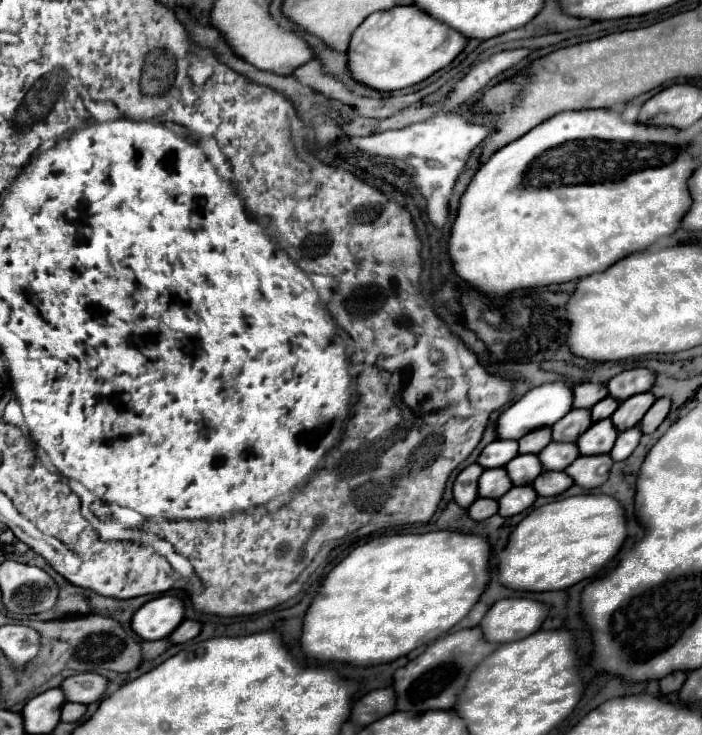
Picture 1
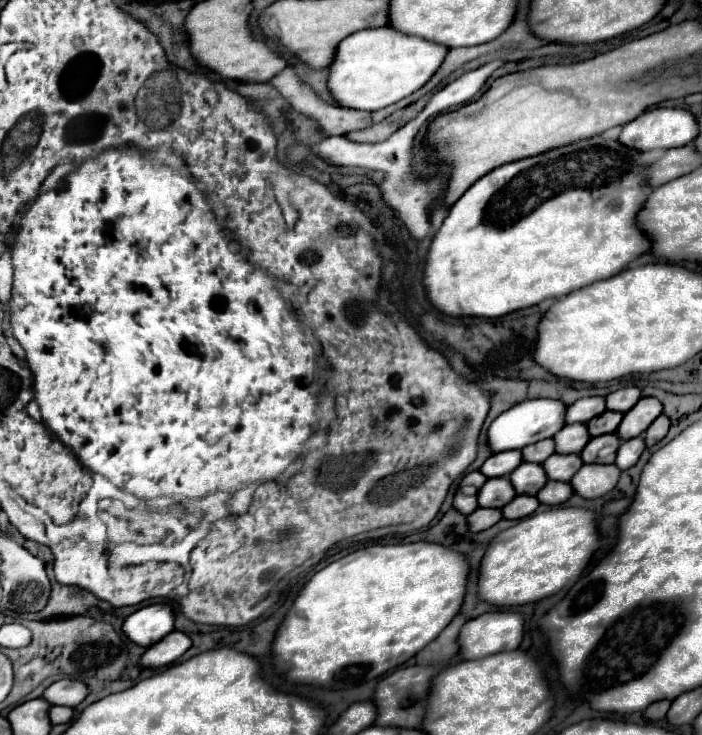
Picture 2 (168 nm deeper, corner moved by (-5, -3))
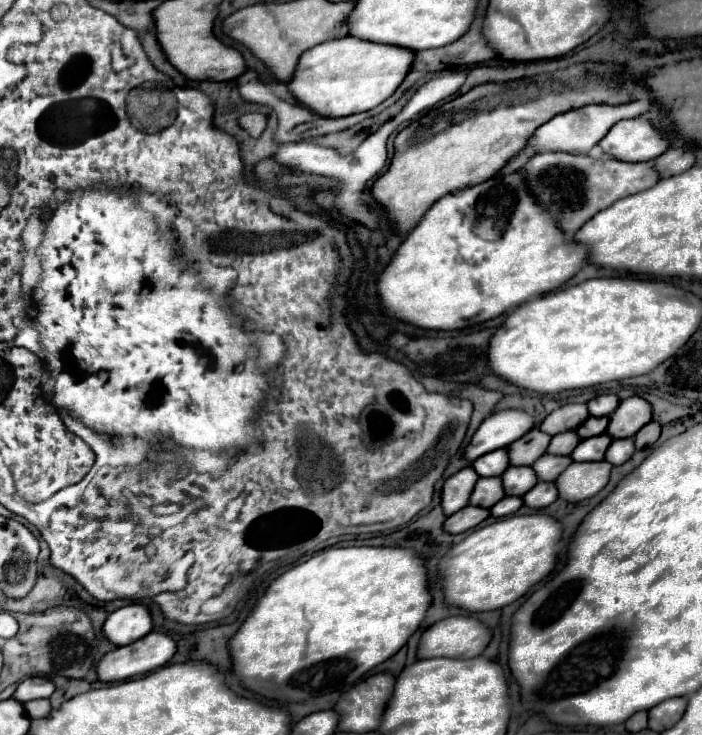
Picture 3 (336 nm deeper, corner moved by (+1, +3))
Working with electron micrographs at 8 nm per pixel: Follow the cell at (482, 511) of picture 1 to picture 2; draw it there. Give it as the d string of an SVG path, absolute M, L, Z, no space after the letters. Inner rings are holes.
M476 508L468 516L468 528L470 528L470 532L482 532L482 530L488 530L490 526L494 526L500 518L502 518L502 512L496 508Z

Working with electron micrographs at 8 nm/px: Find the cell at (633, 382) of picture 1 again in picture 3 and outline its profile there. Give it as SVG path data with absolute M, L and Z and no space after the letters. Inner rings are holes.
M602 394L588 402L588 410L592 416L610 416L618 404L620 404L620 398L616 394Z

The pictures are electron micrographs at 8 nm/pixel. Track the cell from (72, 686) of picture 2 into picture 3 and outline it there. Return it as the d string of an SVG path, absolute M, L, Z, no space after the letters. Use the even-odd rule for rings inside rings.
M38 676L38 678L26 678L18 684L14 698L18 702L30 702L36 698L50 698L56 692L56 684L50 678Z

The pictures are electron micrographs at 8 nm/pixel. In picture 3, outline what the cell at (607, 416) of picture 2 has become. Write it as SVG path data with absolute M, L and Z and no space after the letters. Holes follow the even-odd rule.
M608 416L604 418L588 418L584 424L580 424L580 428L576 428L576 434L580 438L590 438L590 436L598 436L604 434L608 428Z

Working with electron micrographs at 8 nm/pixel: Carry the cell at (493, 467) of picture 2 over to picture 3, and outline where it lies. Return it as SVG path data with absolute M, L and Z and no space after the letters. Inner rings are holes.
M500 448L496 452L488 452L472 462L472 468L476 468L478 476L500 476L508 466L510 466L510 462L508 462L506 448Z

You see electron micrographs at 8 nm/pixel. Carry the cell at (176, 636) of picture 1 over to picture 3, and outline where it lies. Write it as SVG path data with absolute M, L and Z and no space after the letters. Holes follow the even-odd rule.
M150 632L144 638L108 652L98 664L98 678L102 682L126 680L148 674L170 662L176 652L176 642L164 632Z

